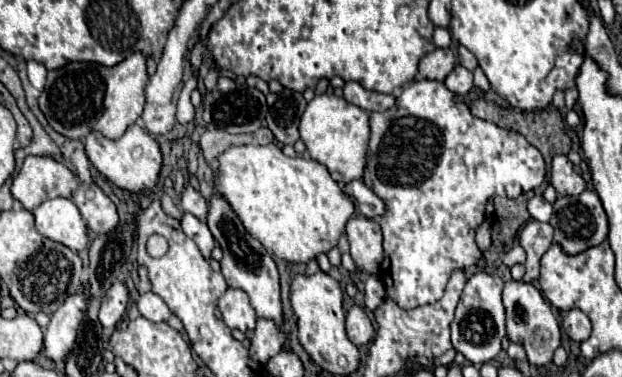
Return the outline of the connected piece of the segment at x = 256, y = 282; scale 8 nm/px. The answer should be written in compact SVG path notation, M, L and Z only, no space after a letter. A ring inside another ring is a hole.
M212 195L212 199L210 199L208 229L224 251L220 265L222 265L222 275L224 275L228 287L236 287L236 289L246 291L256 315L270 319L278 327L282 327L284 315L282 315L282 303L280 303L280 281L278 281L276 263L266 253L262 243L244 231L244 225L236 217L236 213L228 207L228 203L224 203L224 199L220 195Z

